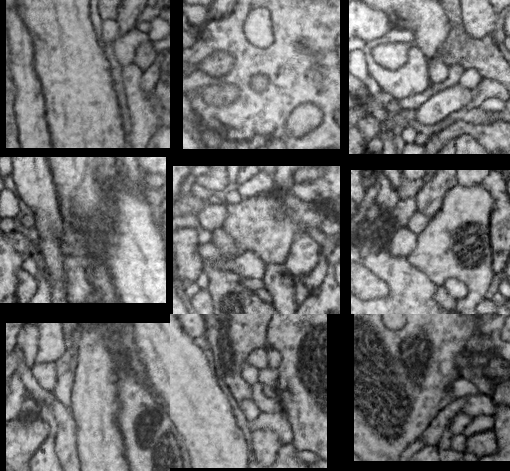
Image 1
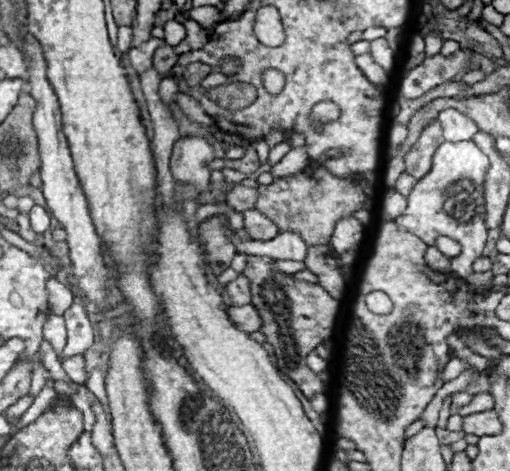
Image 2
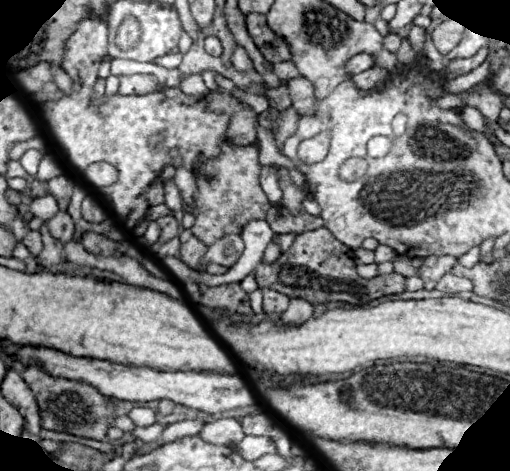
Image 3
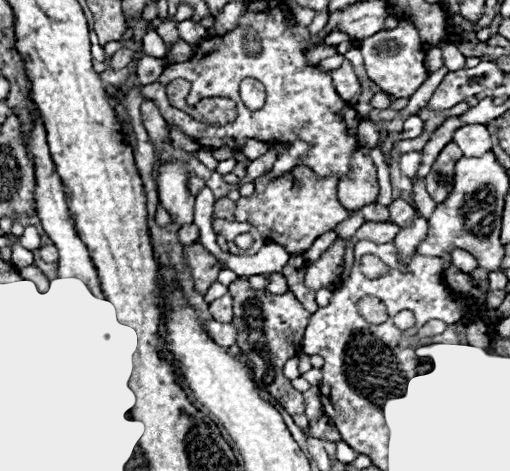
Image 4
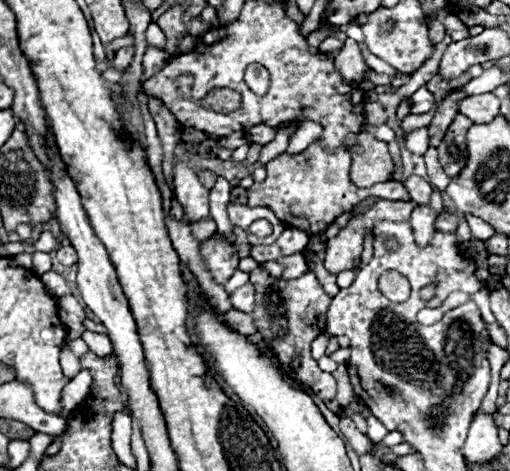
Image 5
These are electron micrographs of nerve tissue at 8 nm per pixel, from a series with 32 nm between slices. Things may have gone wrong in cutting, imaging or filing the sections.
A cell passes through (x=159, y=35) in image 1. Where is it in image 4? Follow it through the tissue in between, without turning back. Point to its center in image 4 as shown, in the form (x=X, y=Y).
(x=151, y=41)

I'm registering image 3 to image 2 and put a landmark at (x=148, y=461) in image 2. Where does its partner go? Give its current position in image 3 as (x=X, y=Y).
(x=379, y=460)

